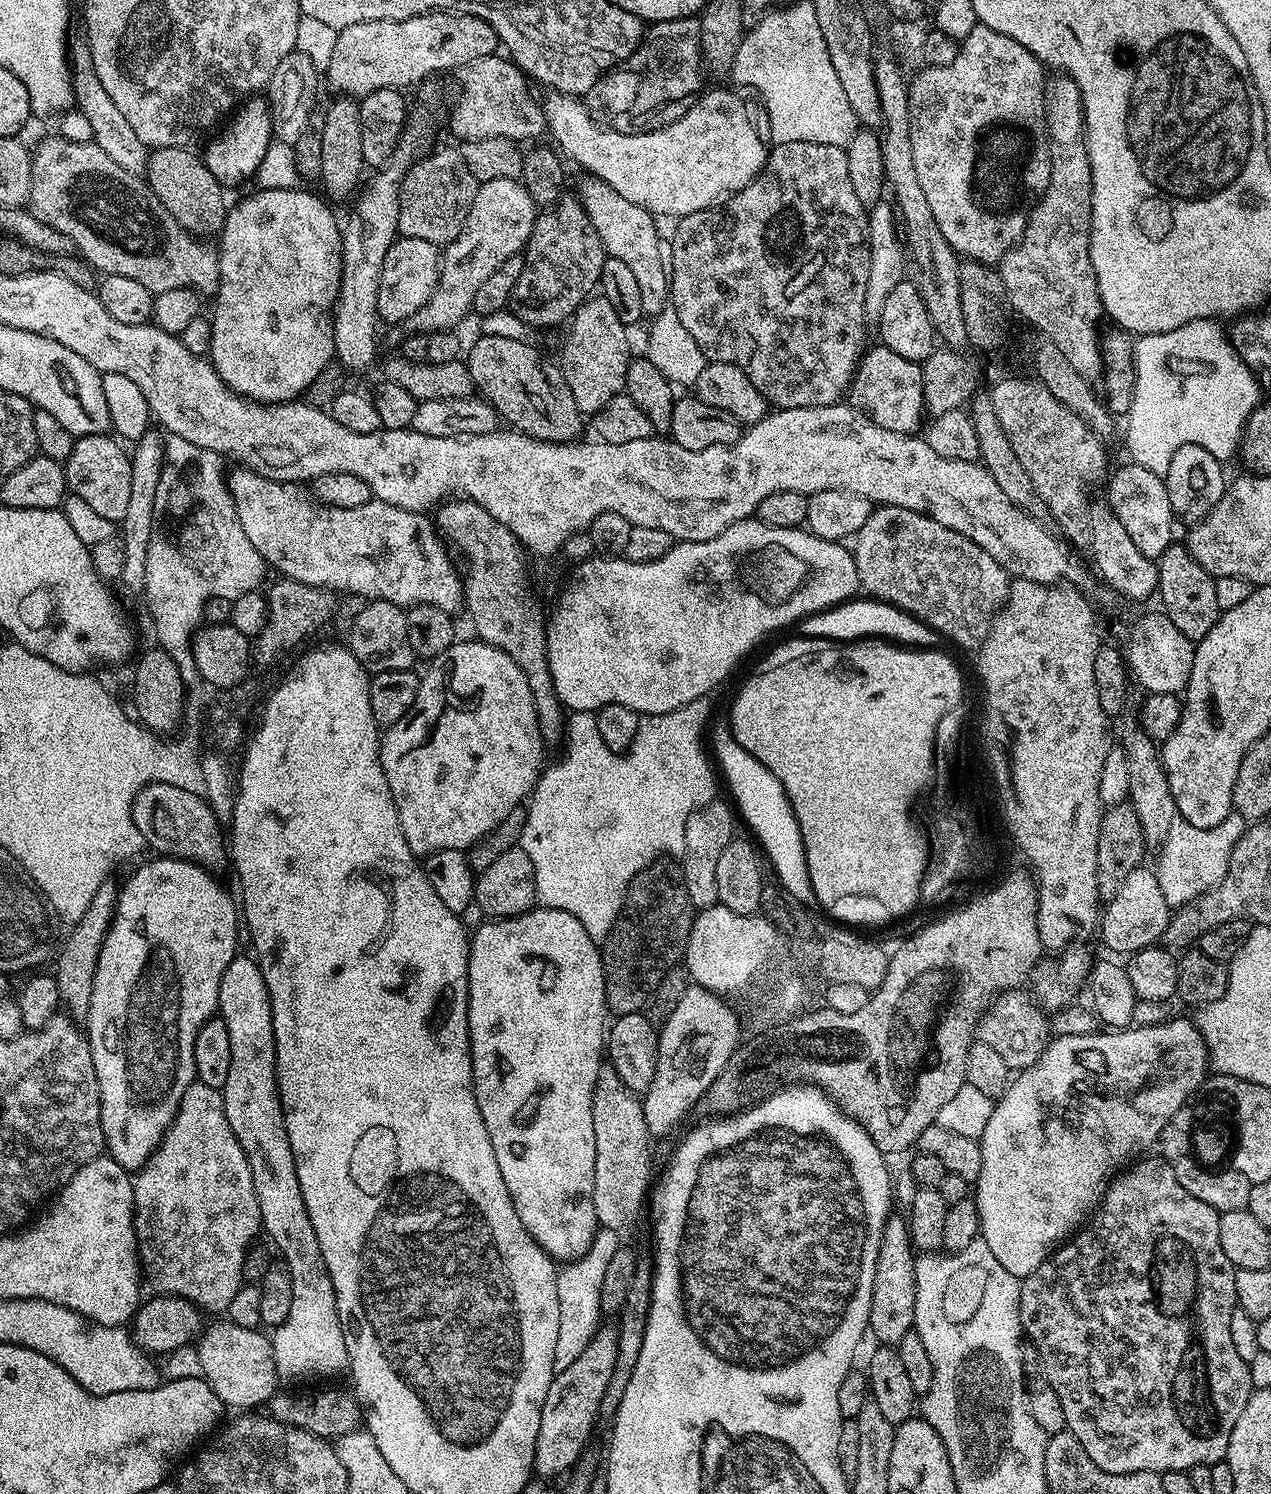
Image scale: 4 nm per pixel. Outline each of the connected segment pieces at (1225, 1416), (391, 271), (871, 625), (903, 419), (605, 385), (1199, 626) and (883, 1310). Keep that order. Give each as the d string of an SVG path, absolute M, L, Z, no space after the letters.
M1163 1158L1144 1159L1137 1159L1113 1176L1087 1223L1071 1239L1061 1243L1029 1276L1020 1280L1020 1326L1023 1335L1032 1339L1037 1352L1035 1355L1044 1365L1044 1377L1050 1386L1054 1386L1054 1394L1058 1394L1062 1402L1067 1431L1082 1442L1082 1450L1090 1454L1094 1463L1110 1474L1187 1472L1199 1464L1211 1466L1221 1463L1228 1454L1234 1422L1238 1422L1238 1414L1246 1410L1246 1402L1254 1391L1249 1361L1234 1350L1234 1342L1230 1339L1230 1318L1238 1307L1234 1290L1236 1269L1222 1251L1222 1242L1218 1242L1220 1213L1214 1210L1214 1206L1198 1202L1194 1194L1182 1187L1169 1161Z
M396 238L389 246L389 252L382 262L381 278L378 282L377 310L379 319L396 324L407 322L424 303L436 292L440 277L440 258L442 252L437 245L422 238Z
M854 598L829 609L807 616L799 623L803 637L831 639L837 642L851 642L857 639L879 638L907 648L928 650L937 647L940 636L929 625L914 615L889 603L873 598Z
M883 346L869 347L861 355L850 383L850 403L860 409L869 420L886 430L916 434L921 431L920 419L925 419L922 367L915 360L907 360L894 350Z
M599 294L585 300L572 313L567 328L568 337L564 340L564 353L558 359L558 367L581 413L595 414L603 410L610 398L624 392L630 359L629 329L620 321L618 314L614 314L610 302Z
M1174 542L1158 558L1158 597L1164 605L1165 616L1178 626L1180 633L1187 640L1198 642L1220 620L1218 598L1214 594L1215 579L1188 553L1183 543Z
M889 1215L882 1242L878 1250L878 1262L874 1270L874 1290L872 1291L872 1301L870 1302L870 1314L868 1315L868 1327L871 1335L876 1335L881 1345L895 1346L906 1338L906 1334L913 1331L916 1319L914 1318L914 1302L916 1301L916 1258L912 1235L908 1233L908 1222L903 1215Z

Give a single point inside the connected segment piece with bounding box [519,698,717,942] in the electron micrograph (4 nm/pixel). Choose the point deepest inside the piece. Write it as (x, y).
(595, 819)

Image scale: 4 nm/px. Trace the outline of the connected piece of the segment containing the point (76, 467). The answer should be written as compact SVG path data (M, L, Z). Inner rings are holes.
M108 434L82 436L73 439L68 459L63 461L68 492L82 498L82 502L86 502L96 513L102 514L102 518L110 518L114 522L126 518L126 510L130 506L132 477L129 453L125 449L123 452L119 446L121 447Z

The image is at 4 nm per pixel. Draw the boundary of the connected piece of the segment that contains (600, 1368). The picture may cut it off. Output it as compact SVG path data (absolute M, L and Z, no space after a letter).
M612 1322L605 1323L596 1329L594 1338L590 1338L590 1346L578 1354L578 1358L566 1370L555 1373L550 1382L550 1390L546 1390L546 1402L542 1402L542 1418L538 1422L538 1438L536 1439L536 1453L532 1459L535 1475L556 1476L564 1472L584 1452L588 1438L592 1434L592 1427L600 1416L599 1406L602 1396L609 1385L610 1376L614 1371L614 1362L617 1361L619 1330Z

